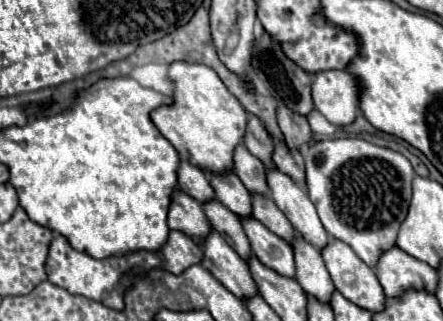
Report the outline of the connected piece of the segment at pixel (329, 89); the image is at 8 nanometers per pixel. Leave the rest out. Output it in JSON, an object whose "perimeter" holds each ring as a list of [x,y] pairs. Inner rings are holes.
{"perimeter":[[[328,69],[314,73],[312,79],[314,107],[334,125],[348,125],[358,111],[356,77],[346,69]]]}

